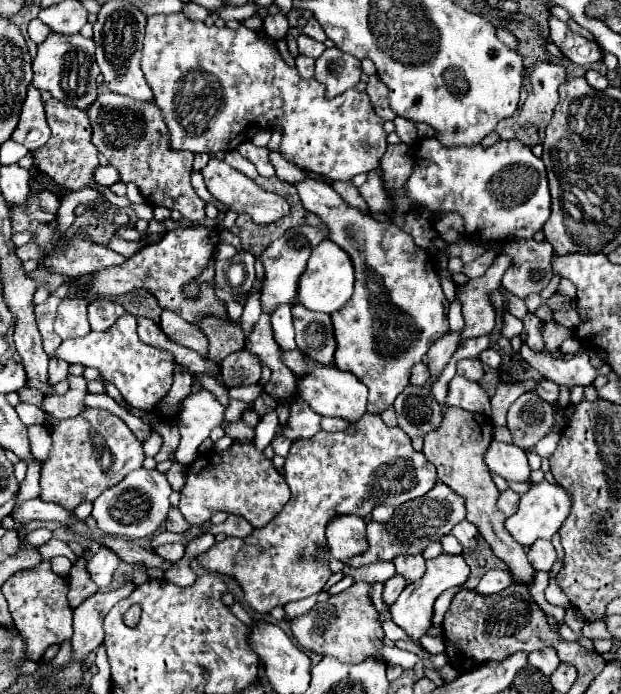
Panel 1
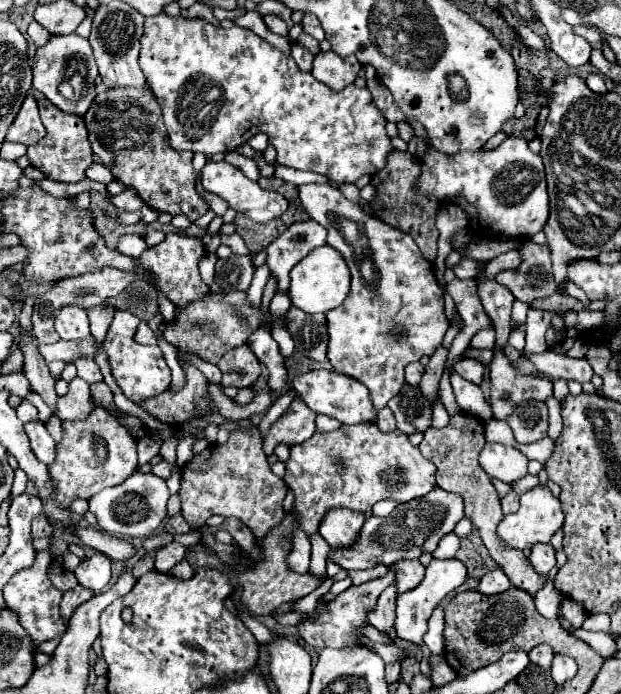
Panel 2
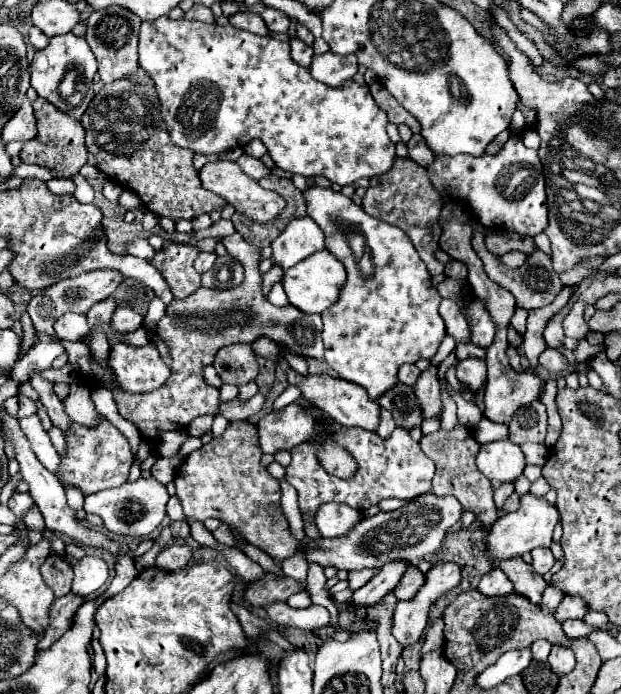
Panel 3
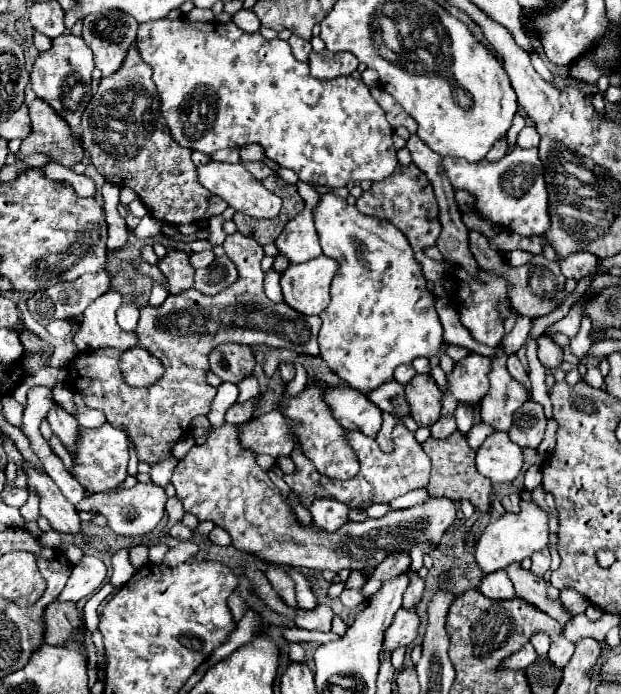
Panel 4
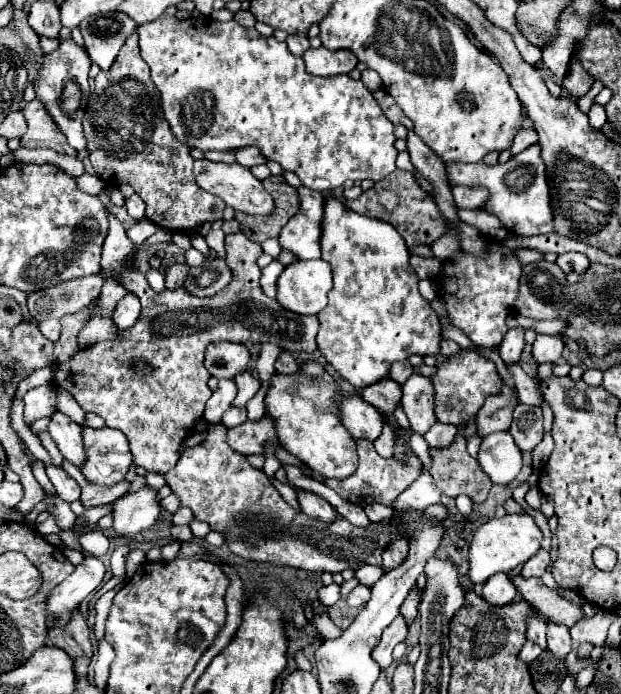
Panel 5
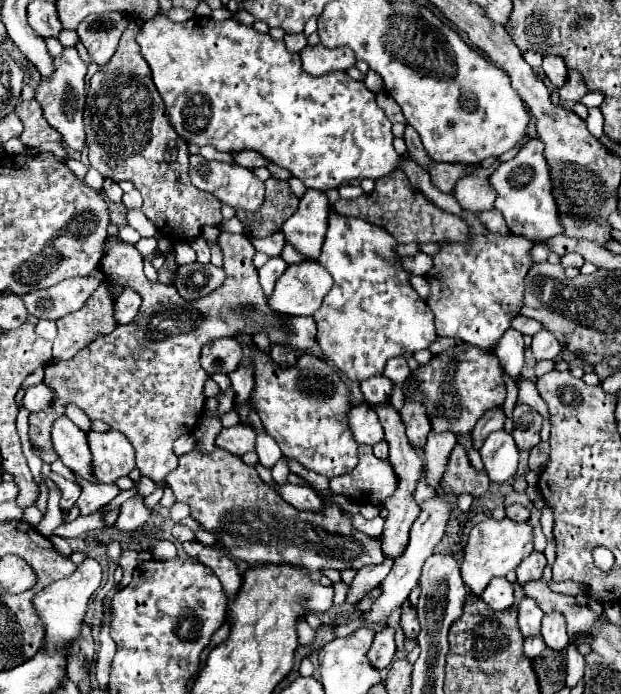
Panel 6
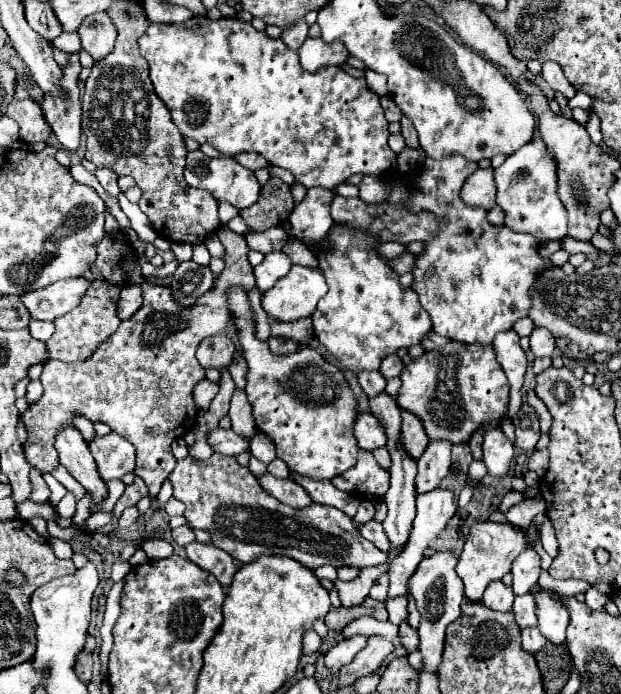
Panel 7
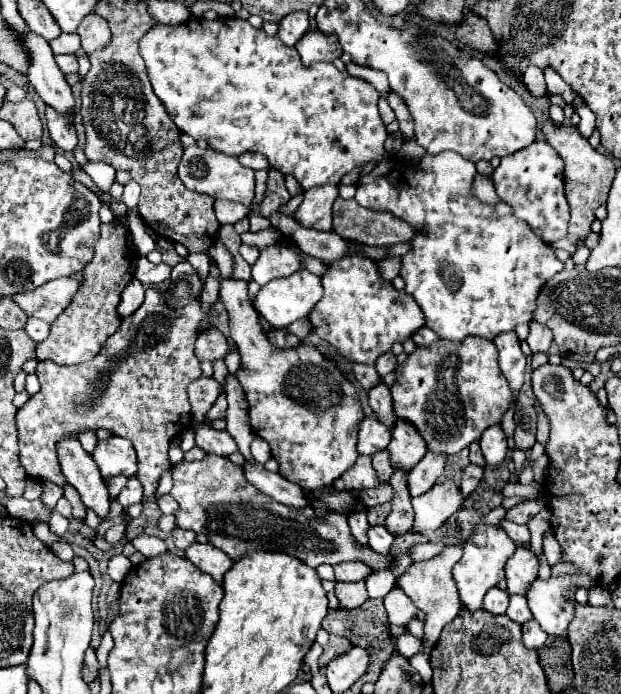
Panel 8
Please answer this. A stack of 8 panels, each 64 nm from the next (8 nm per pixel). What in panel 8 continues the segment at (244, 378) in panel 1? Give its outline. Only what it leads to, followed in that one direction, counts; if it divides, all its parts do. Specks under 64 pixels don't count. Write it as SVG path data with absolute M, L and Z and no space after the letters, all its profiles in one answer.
M210 328L208 332L202 332L196 340L196 358L200 362L224 360L230 350L232 348L230 348L228 338L224 338L222 332L218 332L216 328Z

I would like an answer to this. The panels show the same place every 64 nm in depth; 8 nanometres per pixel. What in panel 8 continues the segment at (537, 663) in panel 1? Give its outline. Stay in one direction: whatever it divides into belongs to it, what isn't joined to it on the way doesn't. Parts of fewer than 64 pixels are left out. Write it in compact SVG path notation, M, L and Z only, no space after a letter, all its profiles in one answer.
M510 596L510 606L508 606L508 612L506 612L512 620L516 620L518 624L524 624L524 622L530 622L532 620L532 612L528 608L528 600L526 596Z

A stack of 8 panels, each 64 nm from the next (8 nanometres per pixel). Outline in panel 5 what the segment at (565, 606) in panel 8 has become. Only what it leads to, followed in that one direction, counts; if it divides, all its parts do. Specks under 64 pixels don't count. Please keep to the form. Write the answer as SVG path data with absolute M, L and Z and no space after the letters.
M548 622L548 650L556 660L566 660L566 656L572 650L572 642L566 626Z

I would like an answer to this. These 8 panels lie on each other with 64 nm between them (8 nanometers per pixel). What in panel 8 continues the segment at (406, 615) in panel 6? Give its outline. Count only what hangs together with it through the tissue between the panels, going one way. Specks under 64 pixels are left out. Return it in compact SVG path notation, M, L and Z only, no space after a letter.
M404 632L404 634L398 636L398 652L400 652L402 656L410 658L410 656L414 656L416 652L420 652L420 648L422 648L422 640L416 638L416 636L412 636L410 632Z

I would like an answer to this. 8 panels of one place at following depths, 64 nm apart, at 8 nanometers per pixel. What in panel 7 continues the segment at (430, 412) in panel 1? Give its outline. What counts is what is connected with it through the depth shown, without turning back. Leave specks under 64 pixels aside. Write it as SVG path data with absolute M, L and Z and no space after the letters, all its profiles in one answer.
M360 372L358 382L368 398L374 398L386 390L386 378L380 372Z

